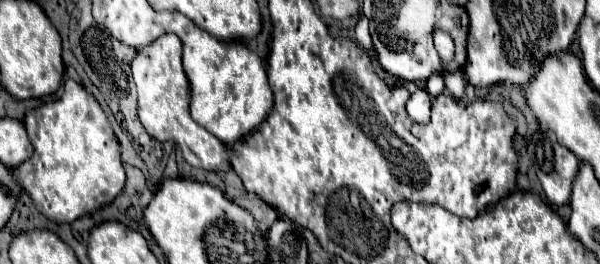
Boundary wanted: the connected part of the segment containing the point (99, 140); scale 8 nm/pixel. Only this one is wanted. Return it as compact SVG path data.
M67 79L62 97L57 101L44 102L44 105L28 111L24 125L34 145L34 155L16 169L16 179L30 193L36 209L44 213L48 219L56 223L72 223L78 217L94 213L102 205L112 203L122 193L126 183L126 173L120 161L118 139L110 127L106 113L102 111L98 101L88 91L84 91L82 85Z

